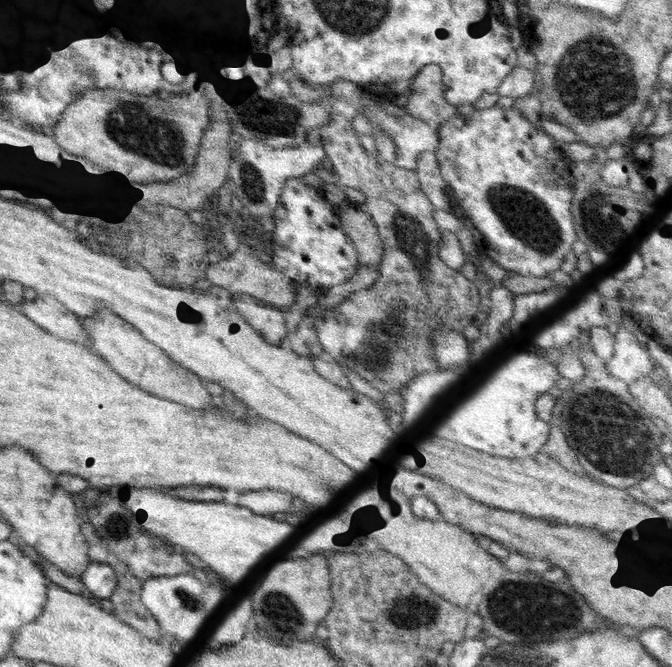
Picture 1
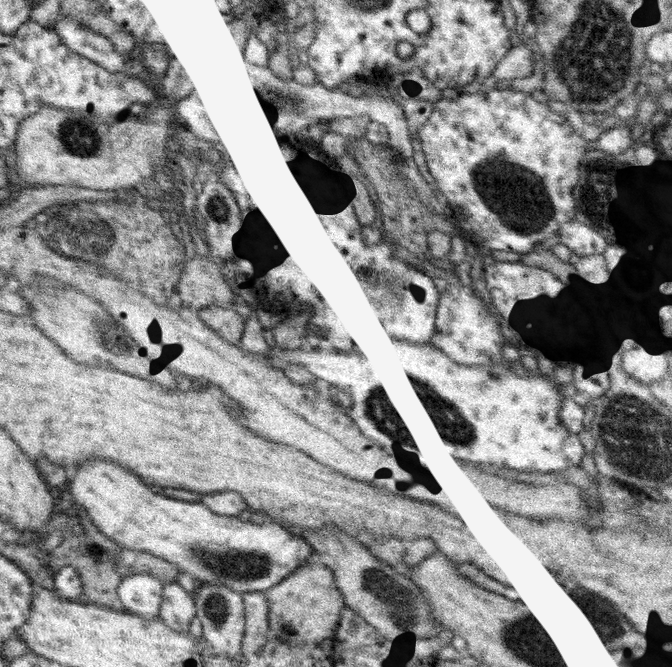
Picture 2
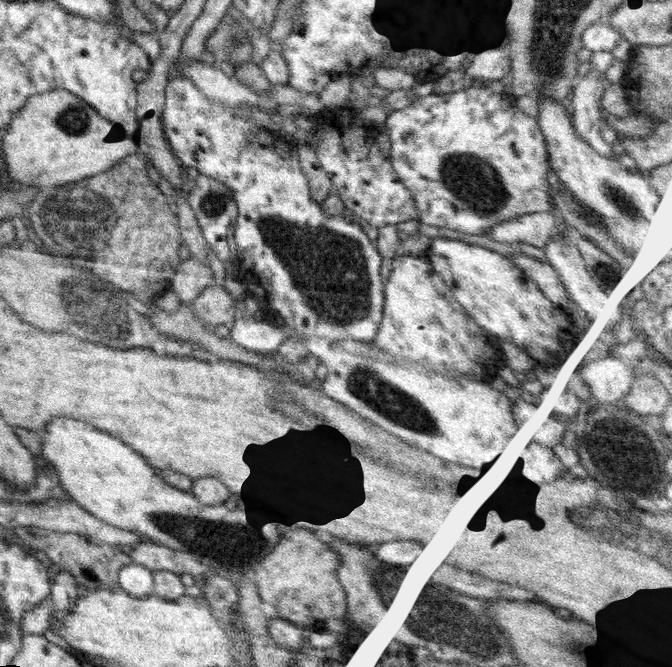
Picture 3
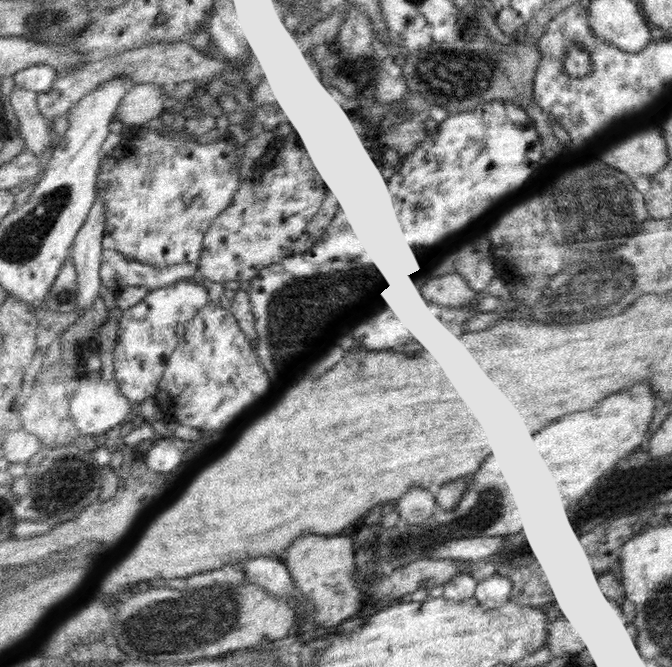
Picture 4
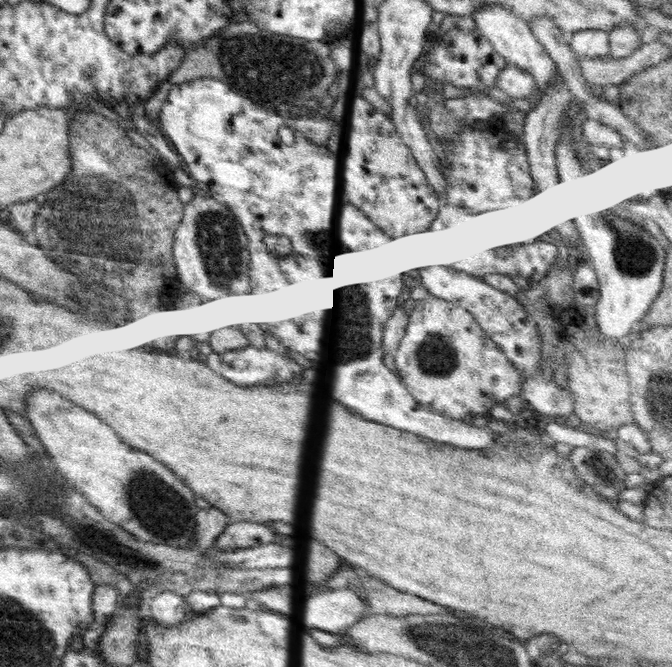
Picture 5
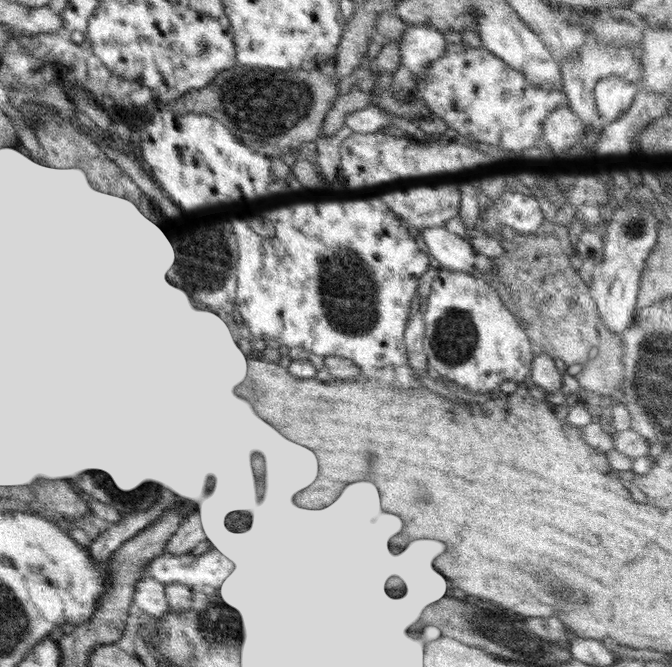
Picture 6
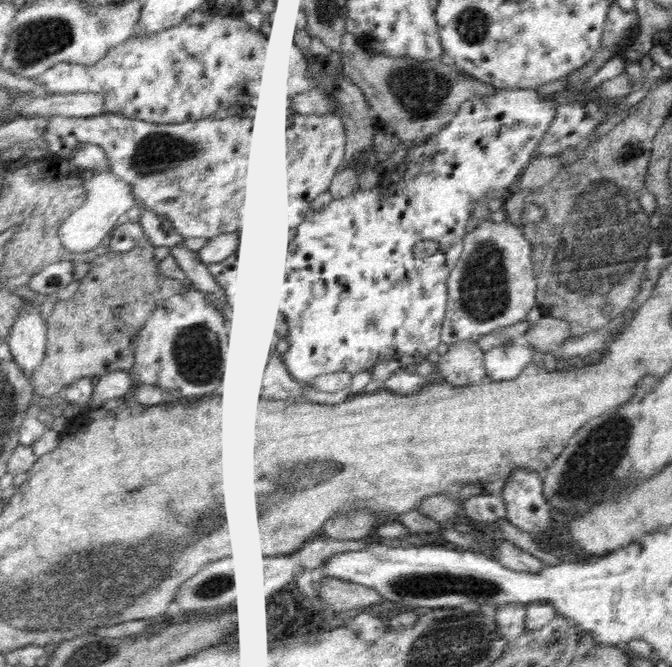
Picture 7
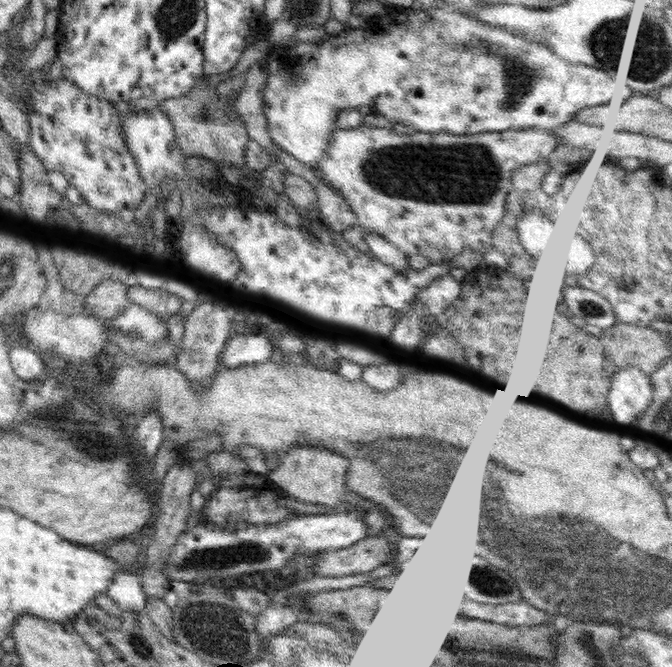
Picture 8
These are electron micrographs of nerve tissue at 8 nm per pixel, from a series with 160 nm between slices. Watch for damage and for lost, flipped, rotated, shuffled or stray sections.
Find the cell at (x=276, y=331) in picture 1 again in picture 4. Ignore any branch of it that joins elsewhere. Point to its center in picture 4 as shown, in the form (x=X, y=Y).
(x=450, y=291)

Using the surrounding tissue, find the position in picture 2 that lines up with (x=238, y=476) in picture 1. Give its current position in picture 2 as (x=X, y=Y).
(x=212, y=474)

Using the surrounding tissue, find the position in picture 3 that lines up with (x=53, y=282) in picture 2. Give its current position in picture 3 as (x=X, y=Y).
(x=52, y=270)

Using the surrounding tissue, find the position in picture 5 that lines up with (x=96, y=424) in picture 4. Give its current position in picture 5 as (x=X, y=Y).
(x=573, y=409)

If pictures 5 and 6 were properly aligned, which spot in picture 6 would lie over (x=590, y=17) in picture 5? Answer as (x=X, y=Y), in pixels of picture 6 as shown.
(x=618, y=54)

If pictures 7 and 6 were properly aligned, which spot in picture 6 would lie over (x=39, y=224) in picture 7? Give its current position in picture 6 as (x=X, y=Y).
(x=606, y=193)

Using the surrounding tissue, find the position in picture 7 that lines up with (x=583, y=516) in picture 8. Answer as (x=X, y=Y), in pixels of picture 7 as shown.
(x=87, y=530)

